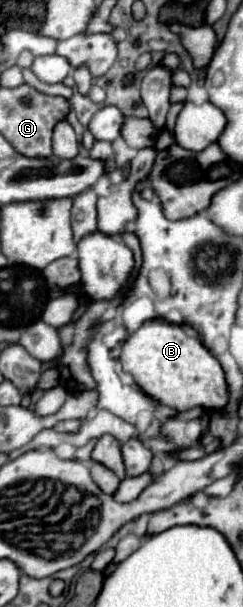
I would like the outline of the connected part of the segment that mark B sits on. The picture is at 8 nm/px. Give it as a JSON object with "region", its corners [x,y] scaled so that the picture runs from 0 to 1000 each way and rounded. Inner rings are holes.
{"region":[[[654,526],[597,529],[547,552],[506,562],[490,595],[506,601],[506,611],[523,611],[556,624],[556,631],[663,667],[695,667],[728,677],[770,677],[794,671],[909,674],[934,664],[934,631],[901,595],[802,555],[778,555],[745,535],[704,535]]]}

